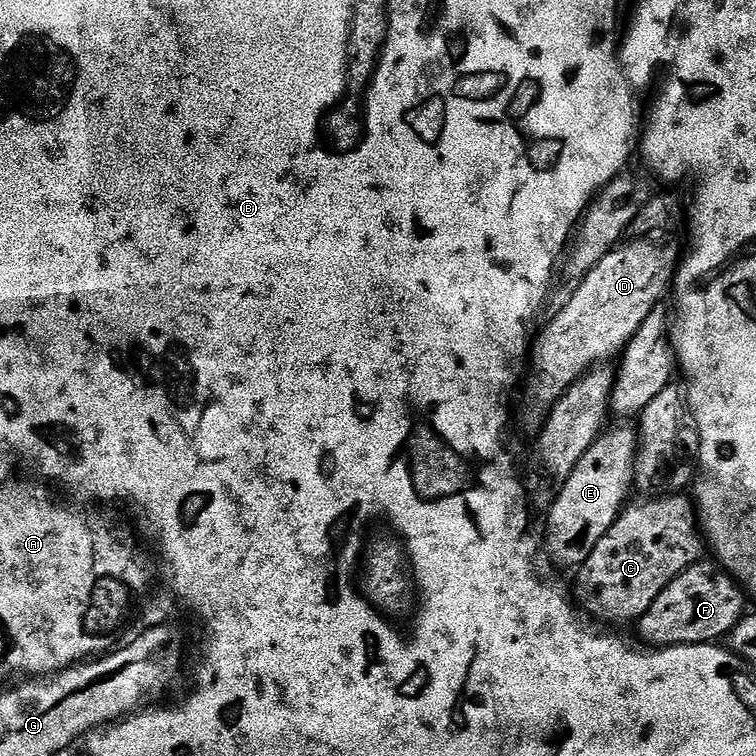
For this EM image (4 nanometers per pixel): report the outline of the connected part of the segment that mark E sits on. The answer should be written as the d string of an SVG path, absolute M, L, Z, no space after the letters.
M612 428L600 433L600 437L592 443L590 450L582 454L578 466L559 485L560 493L548 512L548 552L556 564L564 568L579 569L580 565L590 558L590 550L598 546L598 538L614 526L614 522L629 503L628 491L633 491L636 473L636 441L638 432L632 428Z

